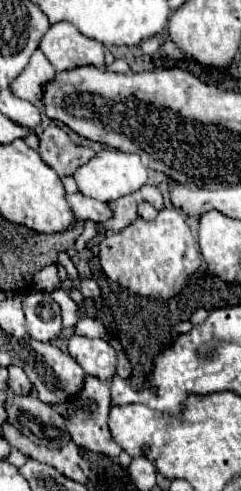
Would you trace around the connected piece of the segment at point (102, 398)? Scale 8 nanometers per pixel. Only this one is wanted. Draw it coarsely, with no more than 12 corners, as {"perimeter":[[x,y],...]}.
{"perimeter":[[87,377],[83,395],[63,403],[75,445],[107,457],[121,447],[107,427],[107,383]]}

